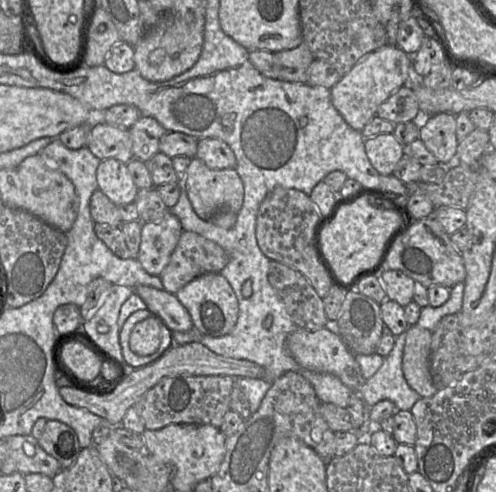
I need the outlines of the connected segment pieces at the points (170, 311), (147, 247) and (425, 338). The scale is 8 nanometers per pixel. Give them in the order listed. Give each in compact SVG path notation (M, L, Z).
M145 285L132 289L144 300L147 310L161 319L171 331L187 332L193 329L189 312L174 294Z
M170 212L159 222L143 223L137 260L149 274L161 274L183 231L179 219Z
M412 325L406 330L402 372L408 385L422 398L437 392L430 373L432 332Z

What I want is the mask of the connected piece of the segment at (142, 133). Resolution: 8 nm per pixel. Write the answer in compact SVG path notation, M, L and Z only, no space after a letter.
M141 117L128 129L128 133L132 141L133 157L146 162L159 152L160 139L167 131L154 118Z

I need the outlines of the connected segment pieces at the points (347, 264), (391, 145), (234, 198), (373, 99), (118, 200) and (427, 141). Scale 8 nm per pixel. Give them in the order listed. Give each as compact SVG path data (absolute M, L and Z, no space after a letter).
M363 196L353 203L342 206L334 219L320 232L321 251L335 274L344 282L358 280L366 271L380 267L394 239L412 223L411 216L395 207L390 200L379 196Z
M383 133L364 141L365 152L372 166L382 175L392 175L404 156L404 146L392 133Z
M191 158L181 176L181 190L185 190L196 214L210 221L220 214L238 213L243 205L244 185L235 169L210 169L203 161Z
M384 45L355 64L330 89L331 101L345 122L357 131L376 116L377 108L403 86L411 87L412 57L396 45Z
M116 159L101 160L96 177L98 189L115 205L135 202L139 188L134 183L126 163Z
M441 112L420 122L419 139L440 164L447 164L456 155L459 141L456 136L456 115Z

